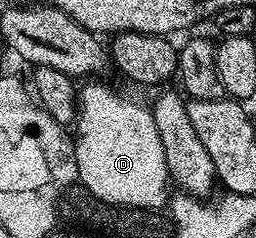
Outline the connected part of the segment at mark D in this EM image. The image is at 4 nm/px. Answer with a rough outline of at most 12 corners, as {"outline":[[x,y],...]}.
{"outline":[[78,89],[78,183],[162,209],[169,173],[150,107]]}

